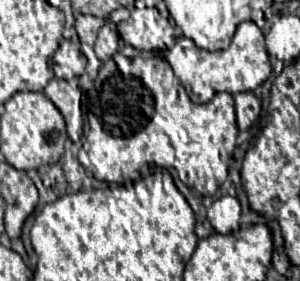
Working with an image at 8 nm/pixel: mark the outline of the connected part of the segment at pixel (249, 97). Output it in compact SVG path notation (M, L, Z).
M244 91L244 93L236 93L234 101L236 101L238 129L246 131L260 117L260 99L252 91Z

